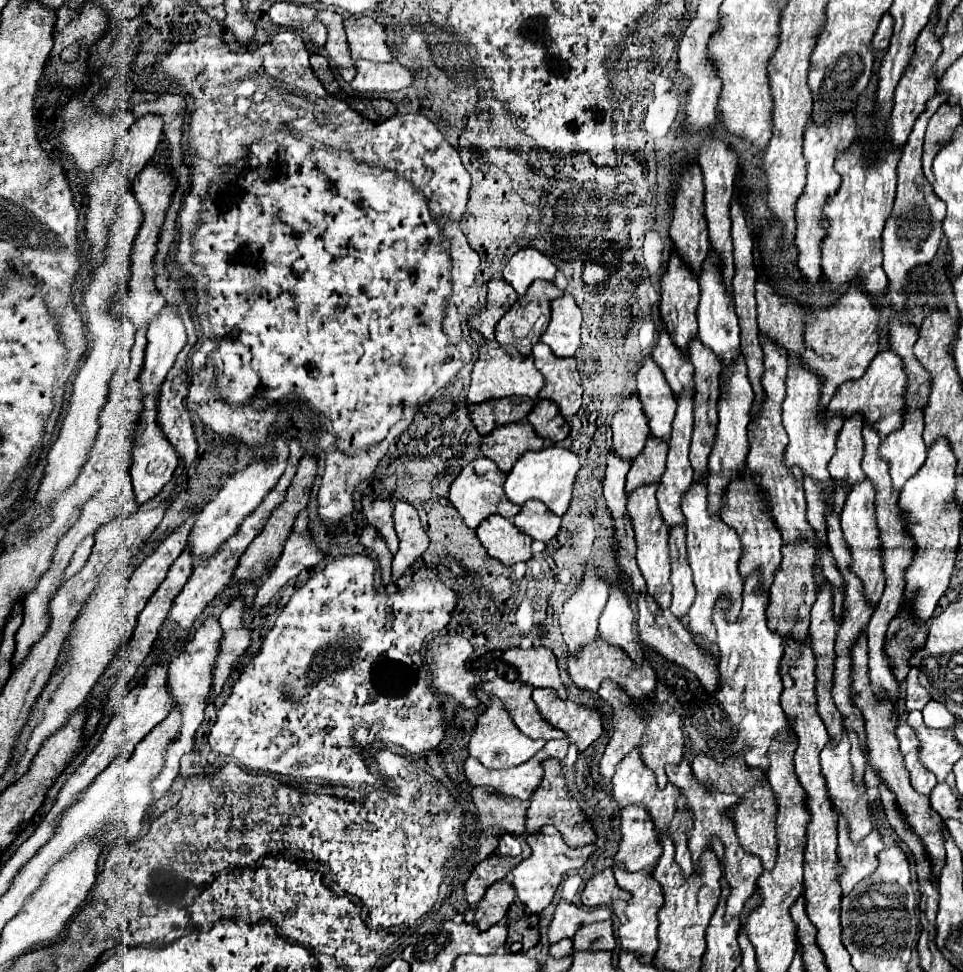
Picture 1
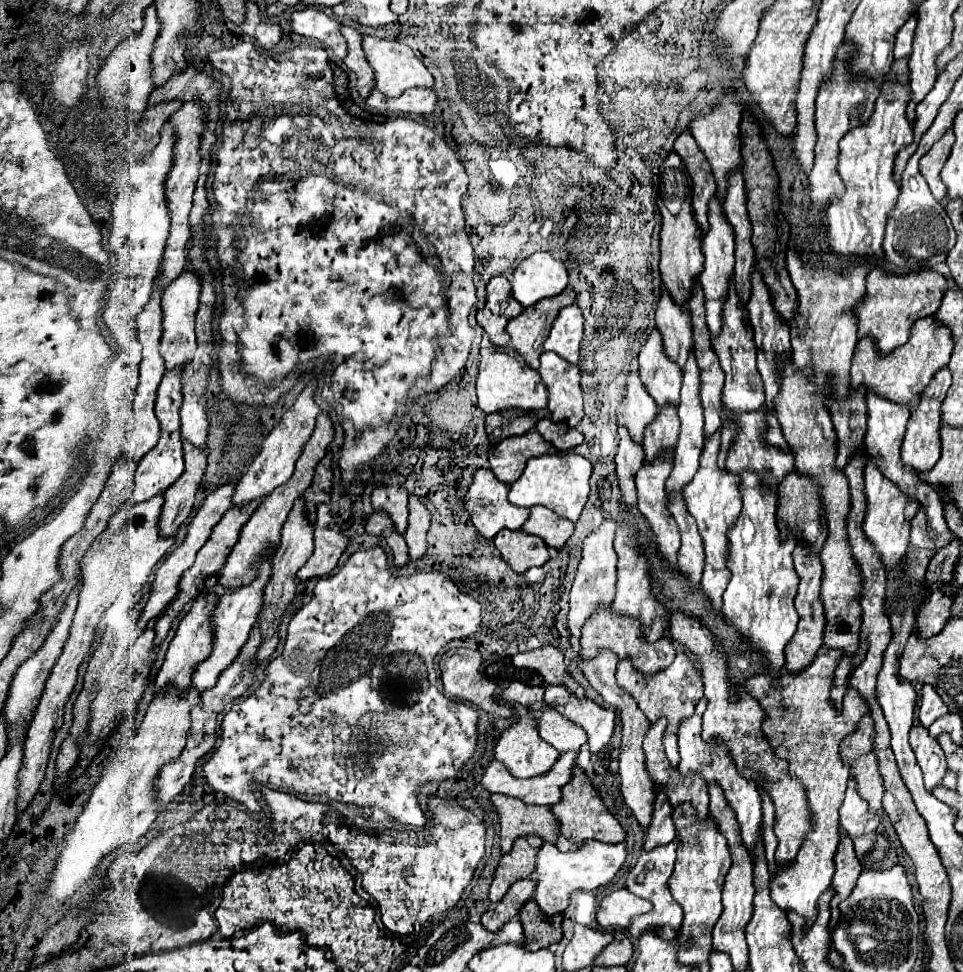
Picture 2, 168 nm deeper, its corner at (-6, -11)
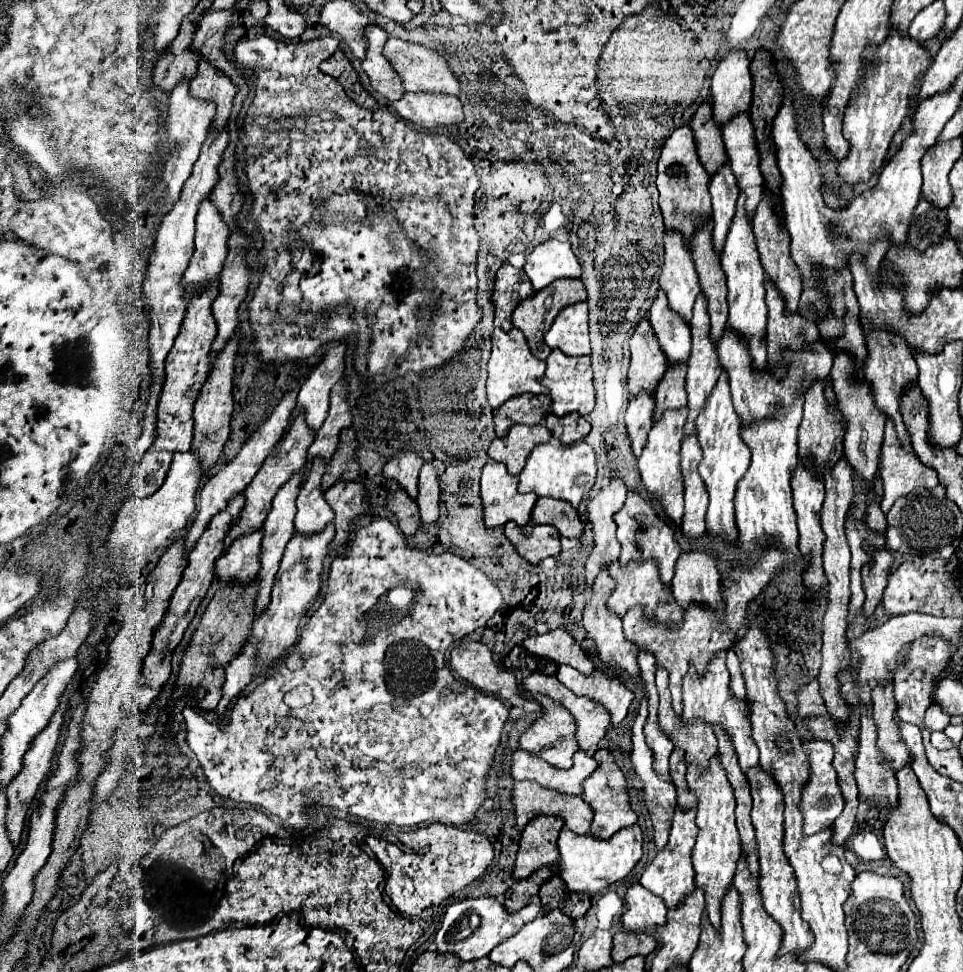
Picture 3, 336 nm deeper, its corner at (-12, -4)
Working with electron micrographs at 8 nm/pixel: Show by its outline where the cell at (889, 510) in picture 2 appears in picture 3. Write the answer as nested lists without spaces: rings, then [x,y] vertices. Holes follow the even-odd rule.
[[[887,421],[885,425],[879,475],[883,483],[883,499],[881,499],[883,513],[889,513],[889,509],[899,497],[905,497],[921,487],[933,489],[939,483],[937,473],[933,473],[933,469],[921,465],[917,457],[909,457],[909,453],[901,449],[901,443],[897,441],[891,421]]]

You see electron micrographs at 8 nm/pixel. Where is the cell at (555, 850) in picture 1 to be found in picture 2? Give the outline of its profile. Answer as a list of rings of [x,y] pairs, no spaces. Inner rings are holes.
[[[545,842],[537,854],[537,868],[535,868],[535,894],[533,898],[541,906],[545,914],[561,914],[569,906],[569,896],[575,890],[595,890],[599,886],[605,886],[613,880],[613,876],[619,872],[627,858],[627,844],[605,844],[605,842],[587,842],[577,852],[561,852],[555,844]]]

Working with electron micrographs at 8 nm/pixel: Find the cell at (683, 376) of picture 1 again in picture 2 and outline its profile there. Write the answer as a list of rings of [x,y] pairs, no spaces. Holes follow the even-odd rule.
[[[663,288],[655,312],[655,322],[663,334],[667,356],[679,366],[685,366],[689,346],[693,344],[689,308],[679,308],[679,304],[675,304],[675,300],[671,300],[671,296],[667,296],[667,290]]]

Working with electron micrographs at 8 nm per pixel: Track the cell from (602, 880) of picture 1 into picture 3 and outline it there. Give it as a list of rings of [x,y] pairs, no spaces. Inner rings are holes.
[[[639,883],[629,887],[625,893],[625,911],[621,923],[625,931],[649,931],[655,925],[665,925],[667,907],[661,897],[645,891]]]

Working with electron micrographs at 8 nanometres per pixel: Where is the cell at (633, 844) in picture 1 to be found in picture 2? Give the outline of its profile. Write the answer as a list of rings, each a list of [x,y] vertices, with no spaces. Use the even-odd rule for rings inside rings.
[[[659,792],[655,800],[655,810],[653,810],[653,822],[645,834],[645,850],[653,850],[659,844],[669,844],[675,838],[675,824],[671,818],[671,804],[667,804],[667,796]]]

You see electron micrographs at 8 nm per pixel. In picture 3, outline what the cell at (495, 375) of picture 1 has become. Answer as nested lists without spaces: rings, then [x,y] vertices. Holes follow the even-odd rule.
[[[495,327],[493,335],[491,335],[491,343],[493,343],[493,349],[491,349],[491,359],[489,359],[487,399],[489,399],[489,405],[493,409],[515,395],[523,395],[523,393],[549,395],[545,385],[541,383],[541,377],[545,375],[545,361],[533,357],[533,353],[529,351],[529,345],[527,345],[527,341],[519,329],[513,327],[511,331],[505,333],[503,329]]]

